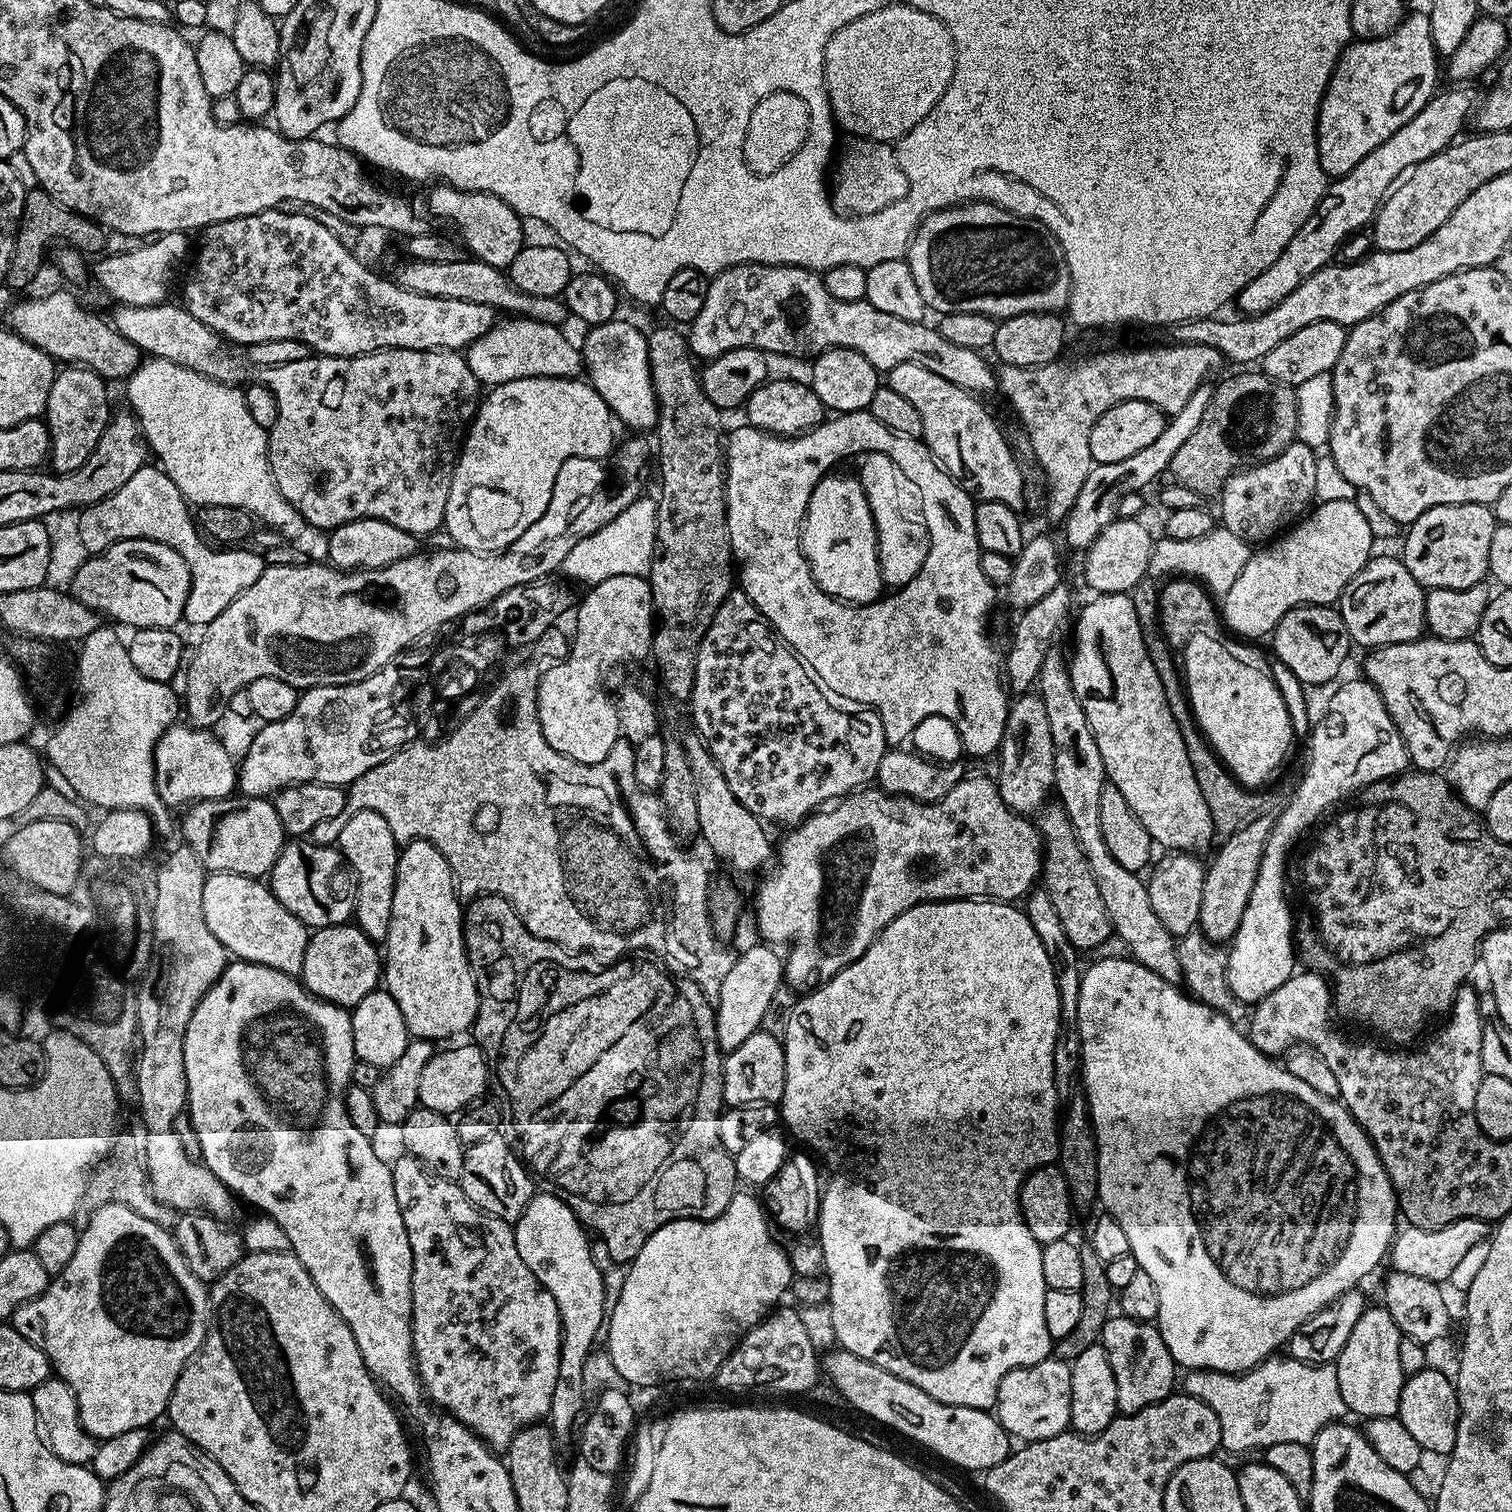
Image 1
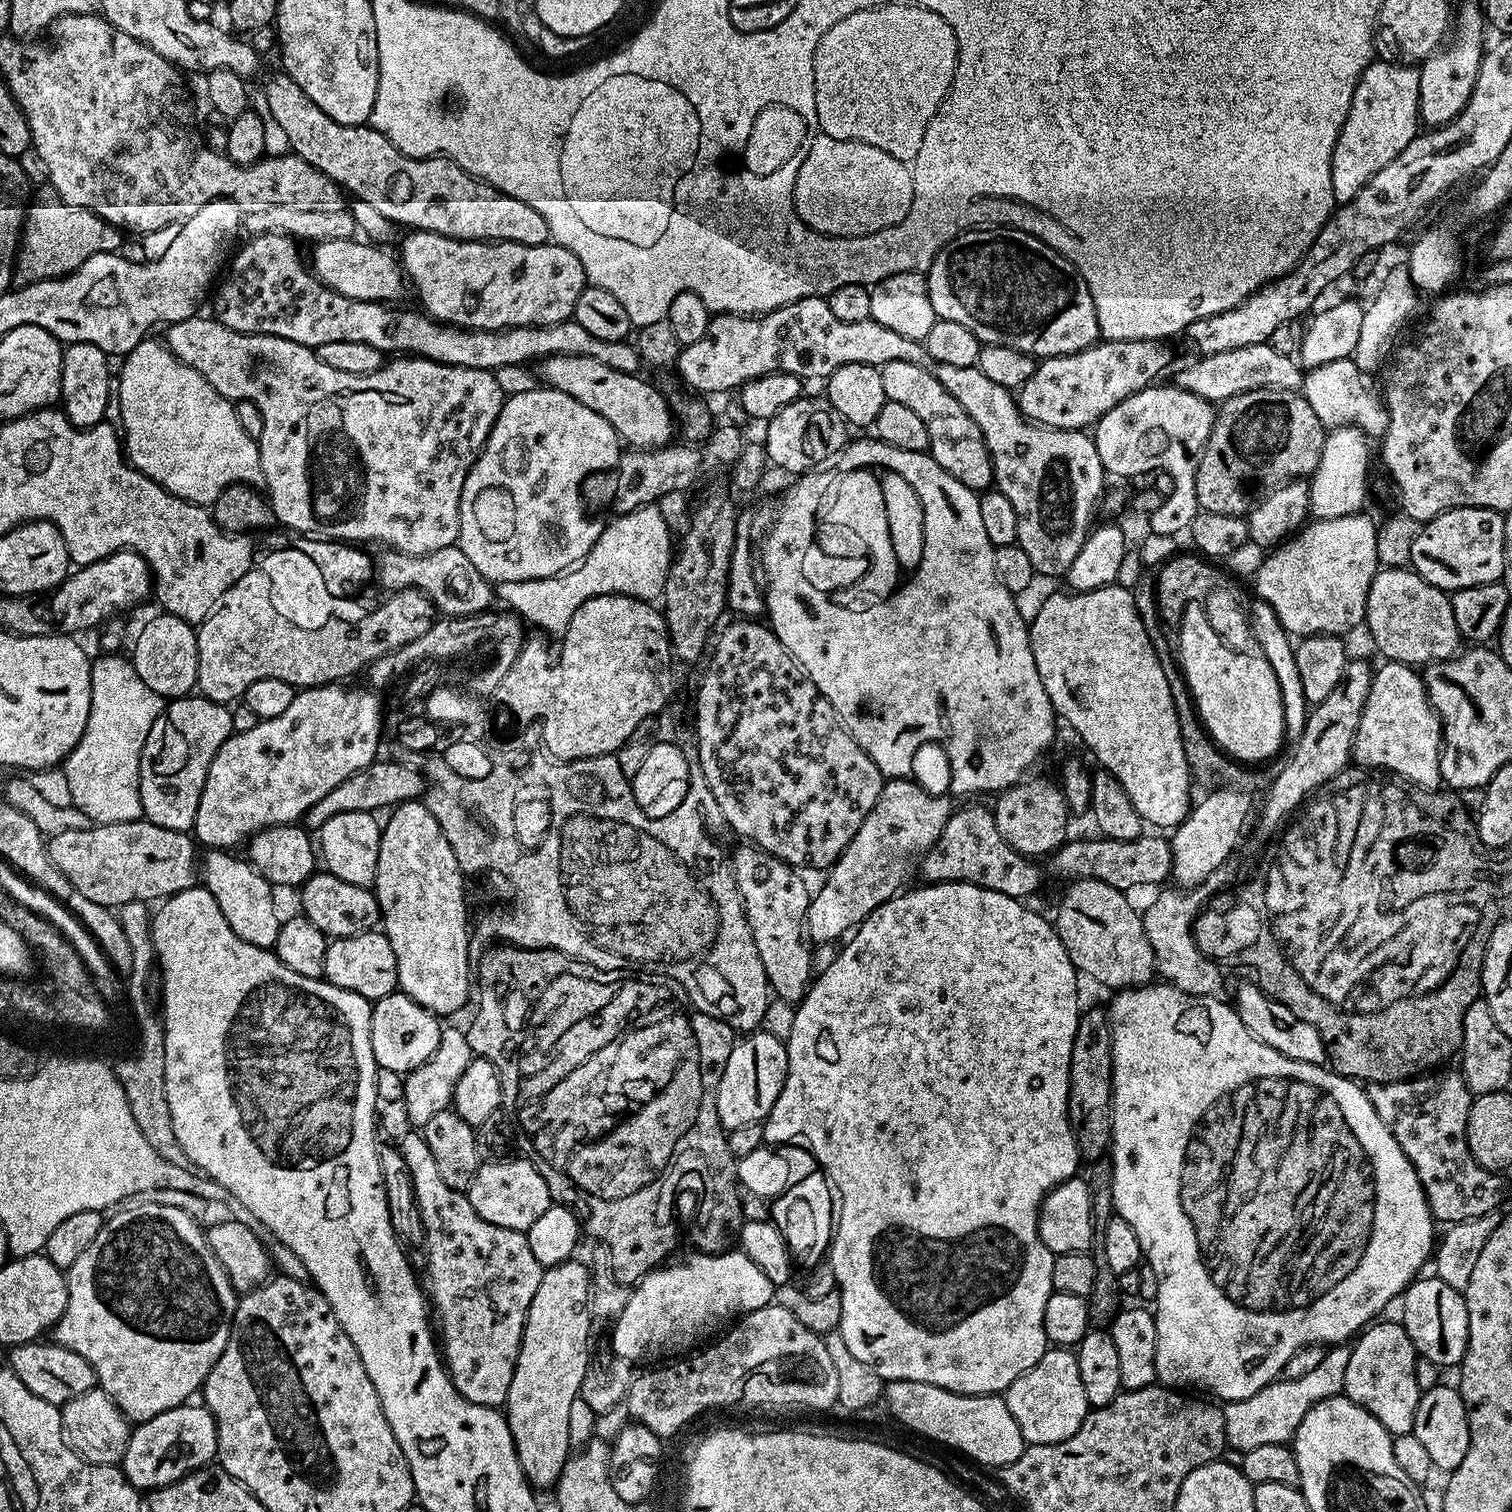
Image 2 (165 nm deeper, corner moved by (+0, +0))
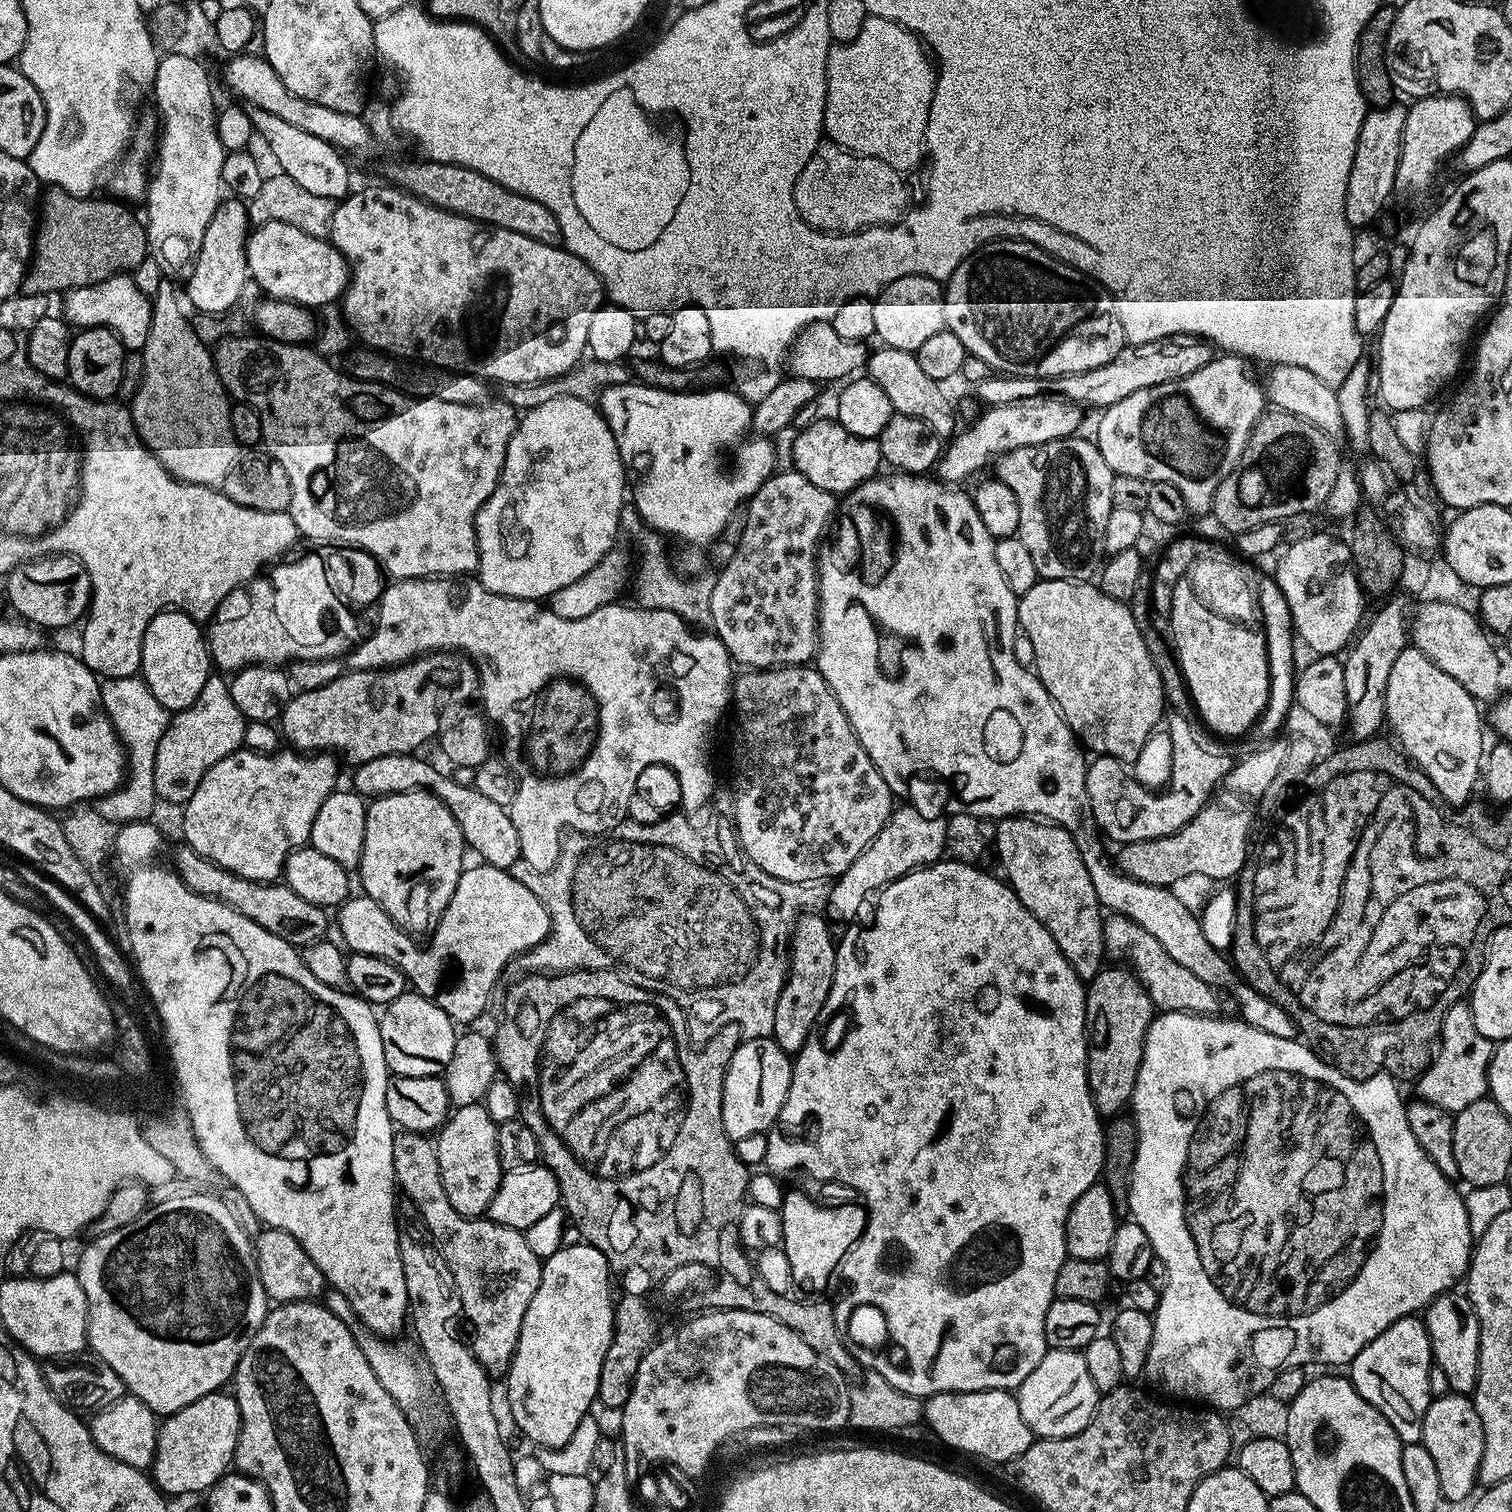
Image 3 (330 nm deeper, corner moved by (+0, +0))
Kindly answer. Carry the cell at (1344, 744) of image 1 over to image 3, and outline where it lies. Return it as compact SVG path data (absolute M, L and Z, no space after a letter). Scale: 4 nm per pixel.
M1409 646L1398 654L1394 666L1390 666L1390 682L1386 682L1386 714L1387 727L1392 727L1391 735L1401 752L1434 782L1438 794L1446 803L1463 806L1473 799L1472 791L1478 788L1482 776L1482 761L1486 755L1484 744L1484 724L1480 721L1481 705L1450 674L1438 670L1426 654L1422 654L1414 646Z

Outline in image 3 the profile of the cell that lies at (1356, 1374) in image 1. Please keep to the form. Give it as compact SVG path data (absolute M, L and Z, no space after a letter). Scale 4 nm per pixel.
M1413 1314L1394 1322L1374 1342L1354 1357L1350 1379L1358 1394L1370 1402L1394 1426L1401 1445L1421 1443L1424 1415L1434 1399L1430 1390L1430 1370L1434 1366L1432 1343L1423 1319Z

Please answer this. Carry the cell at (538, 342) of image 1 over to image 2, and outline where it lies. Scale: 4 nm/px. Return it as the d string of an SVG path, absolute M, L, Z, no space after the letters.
M547 356L539 361L538 368L539 379L547 387L570 394L570 398L578 398L582 406L590 406L594 414L602 414L602 418L614 426L625 445L632 448L662 448L673 439L674 417L665 393L647 384L640 374L619 372L606 366L606 362L581 356Z

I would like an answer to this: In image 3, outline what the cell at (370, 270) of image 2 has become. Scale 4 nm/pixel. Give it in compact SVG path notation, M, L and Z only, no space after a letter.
M266 222L253 227L248 233L248 275L264 291L265 297L273 300L285 300L300 304L303 308L323 310L328 304L335 304L348 289L348 263L344 261L338 249L325 237L306 234L306 230L298 230L298 226L290 226L286 222Z

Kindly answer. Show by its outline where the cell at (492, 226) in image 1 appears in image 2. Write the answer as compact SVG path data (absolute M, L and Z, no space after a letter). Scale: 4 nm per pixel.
M283 70L277 72L277 76L270 77L262 84L262 89L274 119L282 126L289 138L291 155L302 158L310 162L310 166L322 170L322 174L326 174L326 178L330 178L339 188L343 188L349 197L356 197L367 205L374 206L386 219L397 226L405 224L405 229L408 230L433 232L455 240L487 240L489 242L509 240L522 246L549 243L546 218L542 218L542 214L538 214L534 206L526 206L526 202L518 198L510 198L510 194L500 192L485 180L476 179L466 170L462 170L462 166L447 160L445 156L423 158L407 156L398 150L398 146L394 146L394 142L390 142L390 138L386 138L368 124L334 122L334 118L330 118L322 110L318 110L314 102L310 102L306 90L302 90L298 82L288 77L287 72Z

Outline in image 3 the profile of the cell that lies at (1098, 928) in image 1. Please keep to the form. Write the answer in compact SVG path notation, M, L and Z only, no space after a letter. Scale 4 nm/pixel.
M1112 914L1104 922L1104 950L1113 961L1127 966L1142 982L1146 994L1152 999L1153 1009L1160 1012L1190 1012L1193 1016L1212 1016L1216 1008L1216 996L1212 985L1202 982L1186 970L1179 962L1174 962L1170 954L1166 954L1162 942L1154 938L1138 922L1128 916Z

